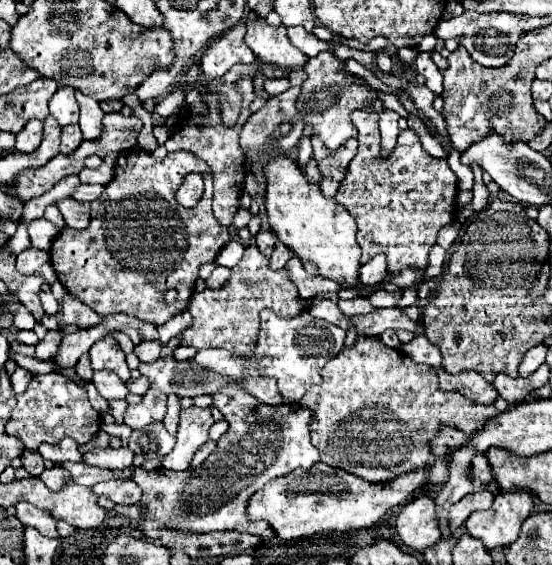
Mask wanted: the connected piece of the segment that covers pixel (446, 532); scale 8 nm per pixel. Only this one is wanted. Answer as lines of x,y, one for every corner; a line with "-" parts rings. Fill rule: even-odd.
458,449
454,453
452,465
450,465
450,477
436,495
436,513
440,519
442,537
450,537
448,509
472,491
472,483
474,483
470,479
470,459
472,457
474,457
474,449
462,449
462,451

